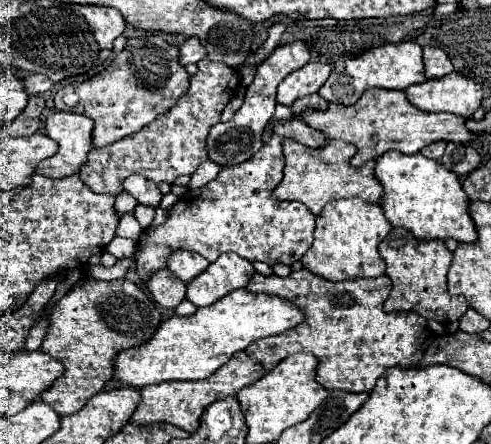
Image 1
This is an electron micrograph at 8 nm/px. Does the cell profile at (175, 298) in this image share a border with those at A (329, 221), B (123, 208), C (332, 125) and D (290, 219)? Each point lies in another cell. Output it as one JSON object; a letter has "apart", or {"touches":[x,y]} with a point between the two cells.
{"A":"apart","B":"apart","C":"apart","D":{"touches":[155,273]}}

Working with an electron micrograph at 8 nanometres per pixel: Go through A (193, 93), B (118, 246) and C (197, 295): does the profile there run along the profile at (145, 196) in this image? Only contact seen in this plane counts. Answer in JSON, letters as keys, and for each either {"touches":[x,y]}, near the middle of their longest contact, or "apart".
{"A":{"touches":[140,175]},"B":"apart","C":"apart"}

